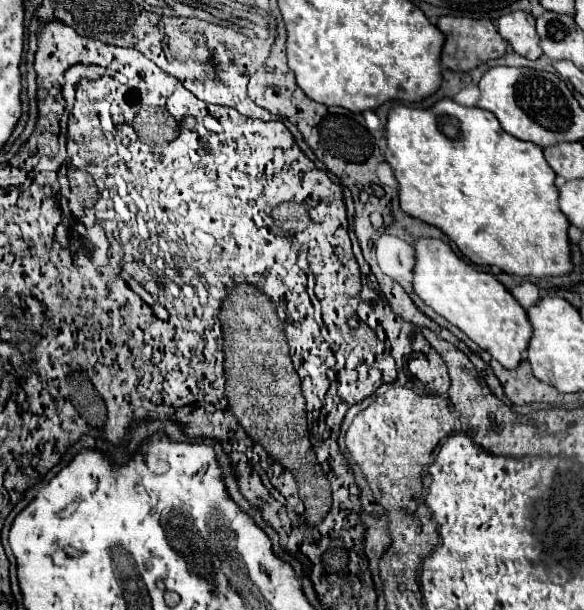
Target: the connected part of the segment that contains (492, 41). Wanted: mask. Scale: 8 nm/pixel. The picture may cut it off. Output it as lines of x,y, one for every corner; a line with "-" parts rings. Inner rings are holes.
443,16
443,18
439,18
437,28
447,36
441,62
443,62
445,68
451,68
455,72
469,72
469,70
477,68
479,64
483,64
487,60
497,60
497,58
505,56
507,48
509,48
509,44
501,38
497,28
493,26
493,22
487,20
487,18
473,20
473,18

